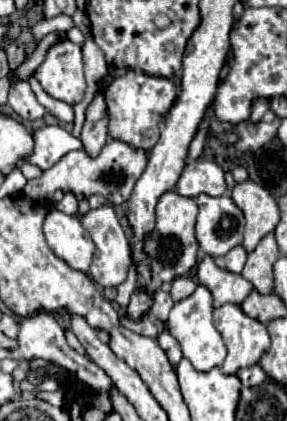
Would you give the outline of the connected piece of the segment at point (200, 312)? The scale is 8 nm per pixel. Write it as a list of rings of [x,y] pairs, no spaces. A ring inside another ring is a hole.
[[[198,284],[196,290],[188,298],[174,304],[174,308],[170,312],[170,318],[168,318],[168,330],[180,342],[184,358],[188,358],[194,364],[194,368],[202,370],[202,372],[206,372],[206,370],[210,370],[214,366],[220,366],[224,356],[226,356],[224,340],[222,340],[220,332],[212,324],[212,310],[214,310],[212,302],[214,302],[212,292],[206,286]]]

